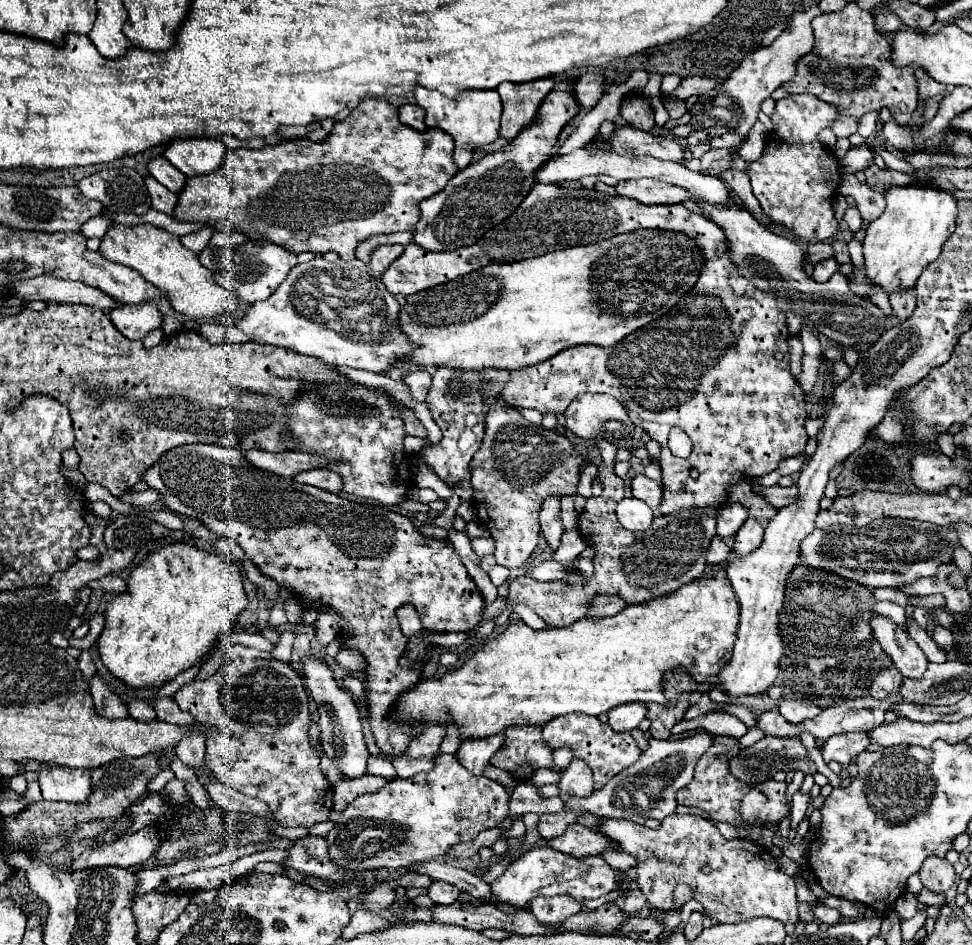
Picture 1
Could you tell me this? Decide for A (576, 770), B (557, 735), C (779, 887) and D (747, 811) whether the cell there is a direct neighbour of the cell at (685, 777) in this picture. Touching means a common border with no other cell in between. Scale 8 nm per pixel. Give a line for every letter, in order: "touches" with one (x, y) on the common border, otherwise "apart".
A: touches (580, 796)
B: touches (619, 773)
C: touches (623, 819)
D: apart

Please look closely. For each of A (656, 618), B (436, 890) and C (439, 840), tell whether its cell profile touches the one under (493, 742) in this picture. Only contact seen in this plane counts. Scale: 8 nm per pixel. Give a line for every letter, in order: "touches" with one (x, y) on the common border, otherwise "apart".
A: touches (482, 738)
B: apart
C: touches (466, 767)

